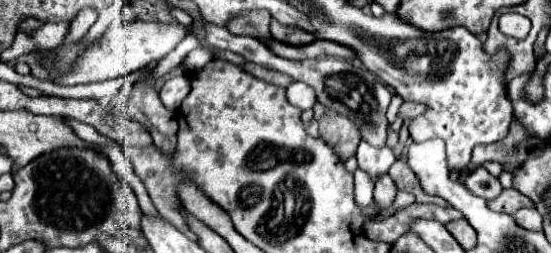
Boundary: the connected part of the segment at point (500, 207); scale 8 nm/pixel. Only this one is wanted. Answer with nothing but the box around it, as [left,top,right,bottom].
[488,187,534,215]

